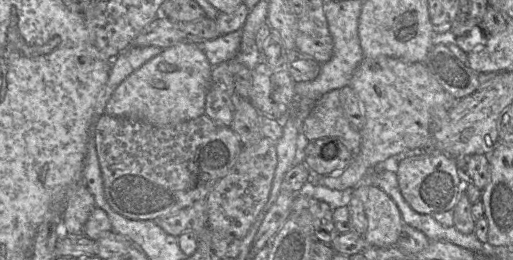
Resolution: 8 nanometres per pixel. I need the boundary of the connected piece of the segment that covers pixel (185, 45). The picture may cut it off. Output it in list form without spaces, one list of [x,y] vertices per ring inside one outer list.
[[[182,41],[165,48],[123,80],[108,100],[105,113],[168,127],[205,114],[211,64],[197,43]]]

